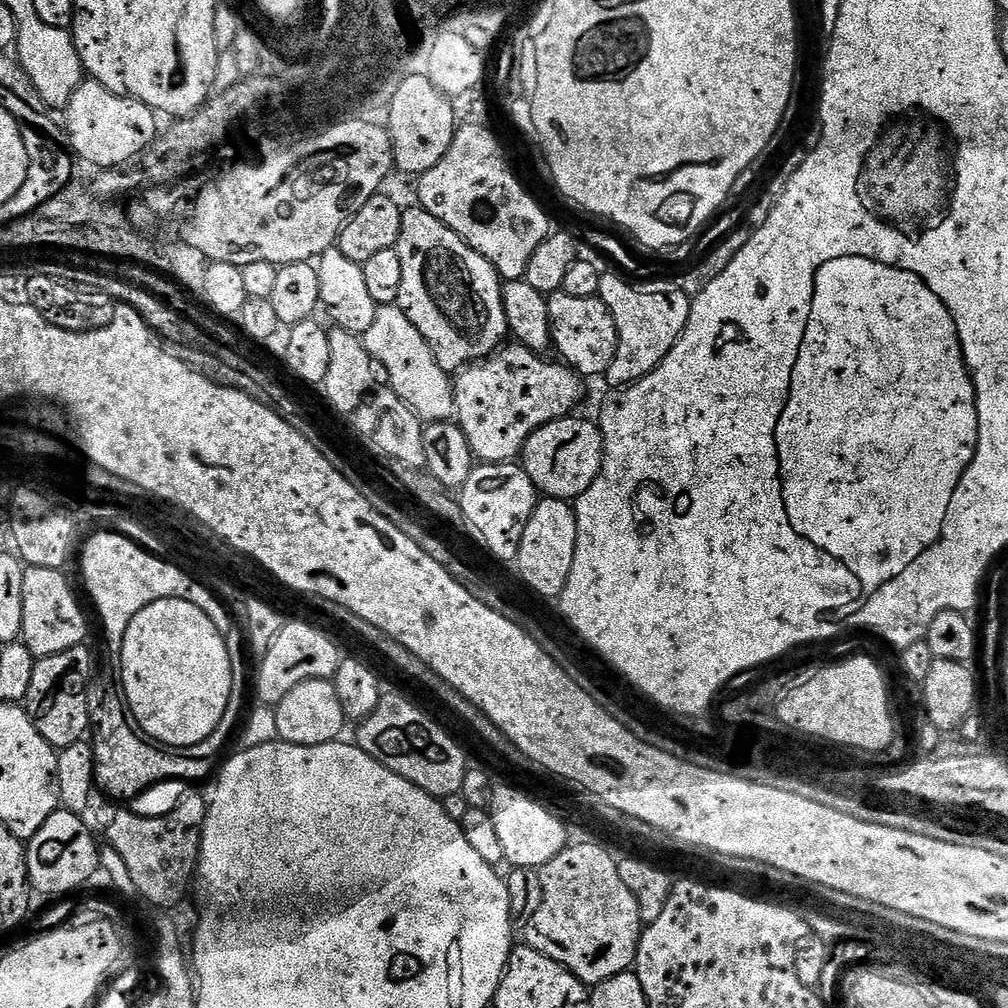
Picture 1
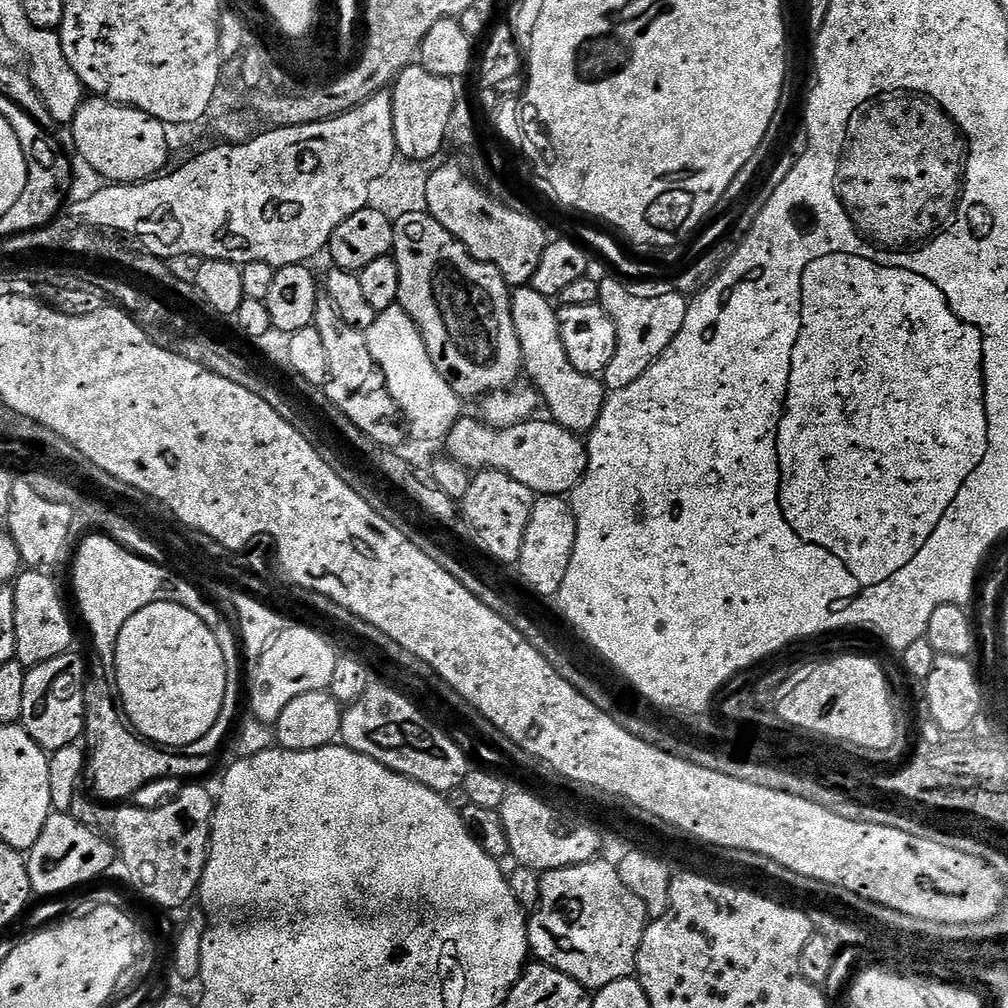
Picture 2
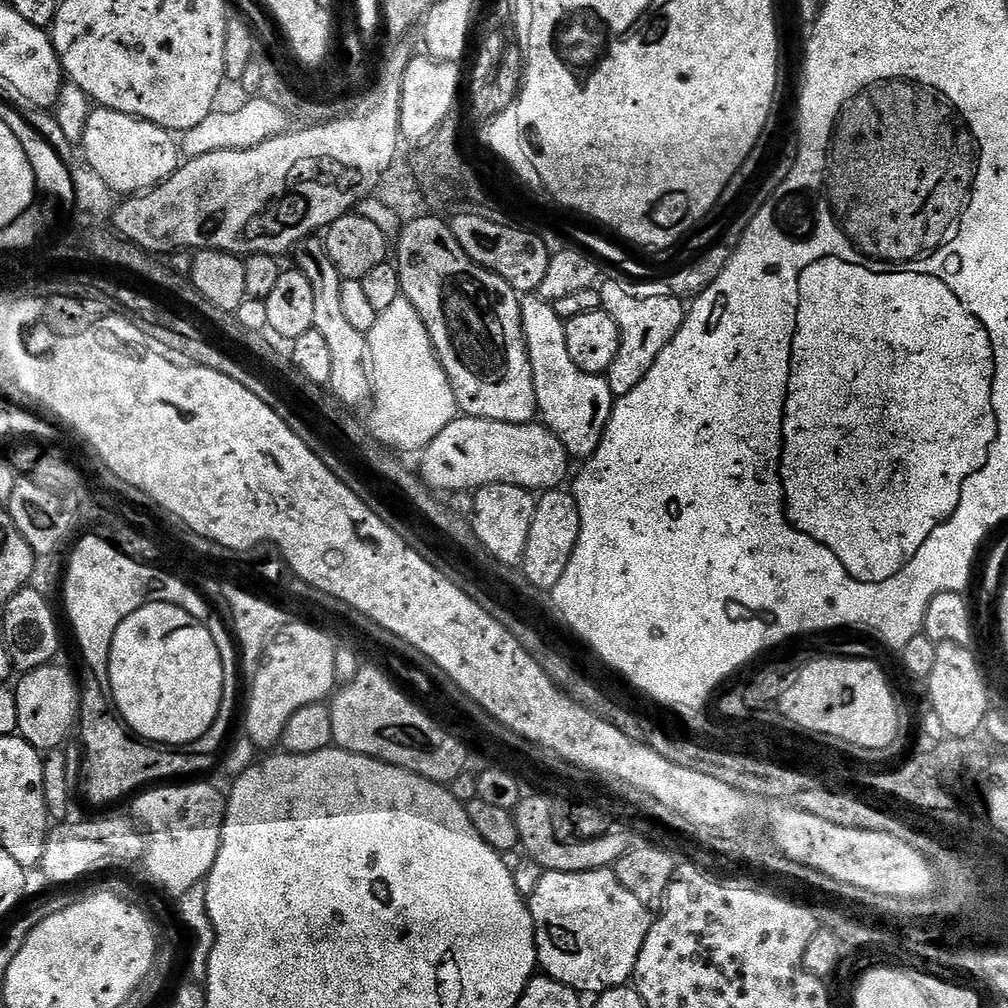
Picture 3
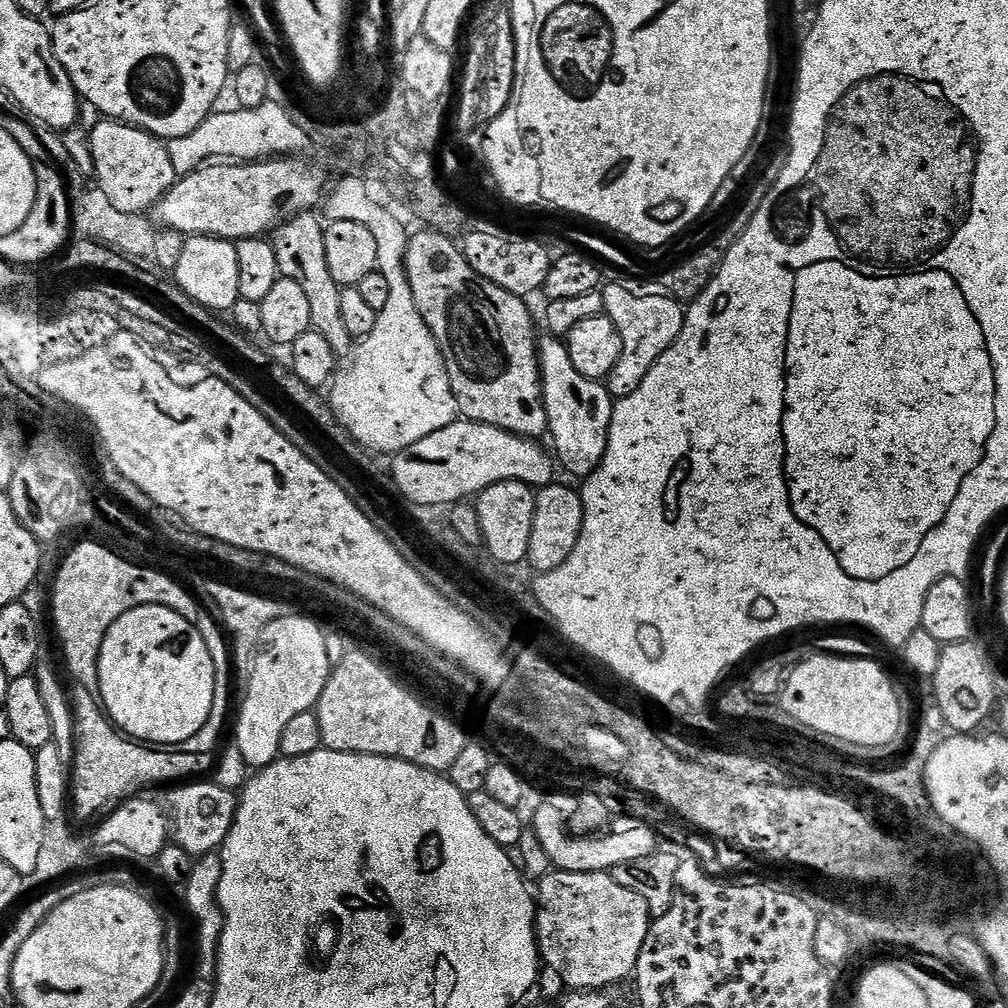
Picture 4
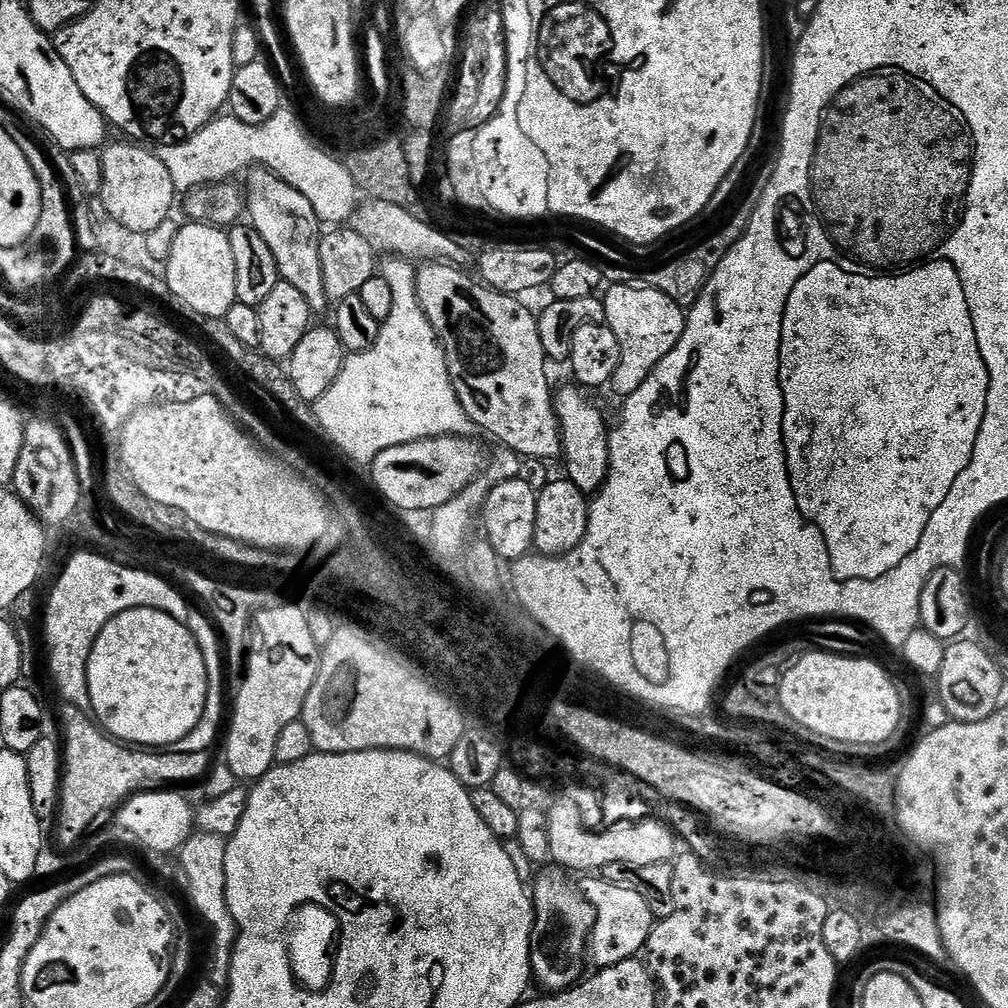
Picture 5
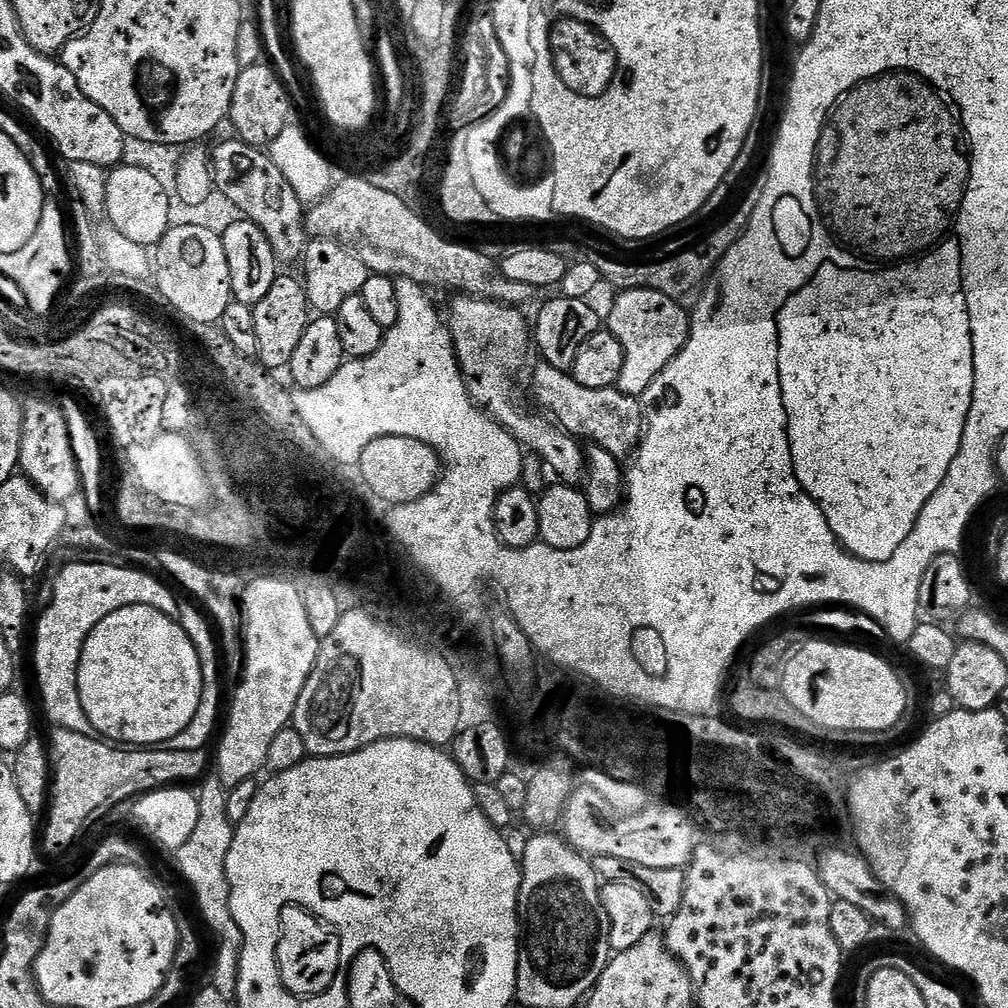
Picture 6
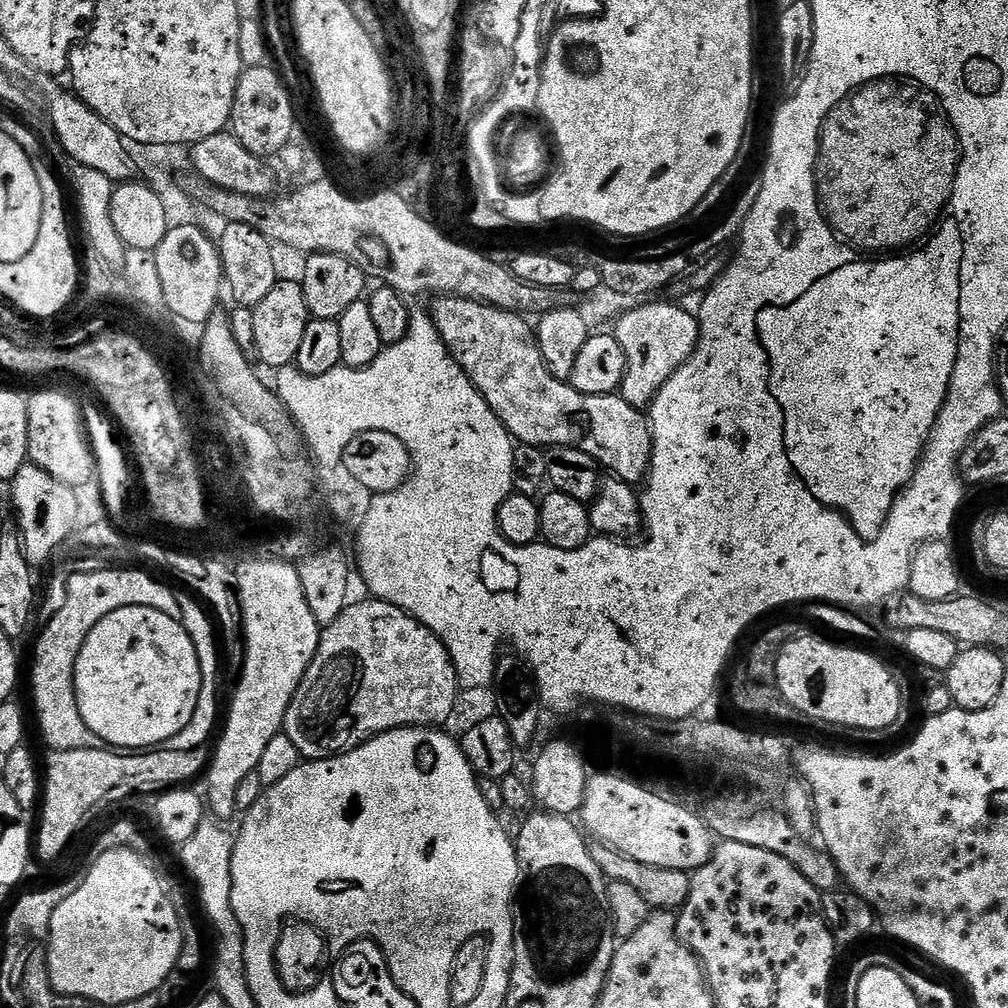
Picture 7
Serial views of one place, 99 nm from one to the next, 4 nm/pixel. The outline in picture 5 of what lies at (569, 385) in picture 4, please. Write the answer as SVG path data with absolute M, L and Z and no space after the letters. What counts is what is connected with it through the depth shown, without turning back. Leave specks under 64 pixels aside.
M579 386L564 388L555 393L556 417L560 423L560 446L566 478L586 494L595 494L606 482L610 462L610 424L604 421L604 412L591 400L589 393Z

